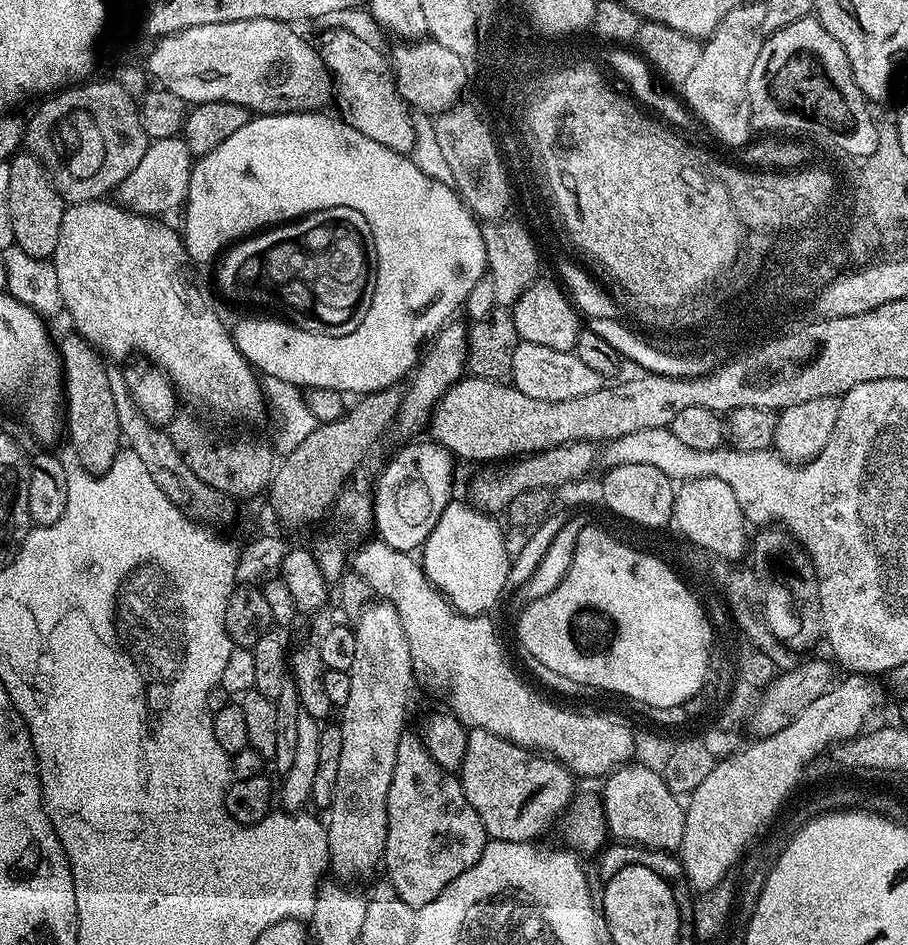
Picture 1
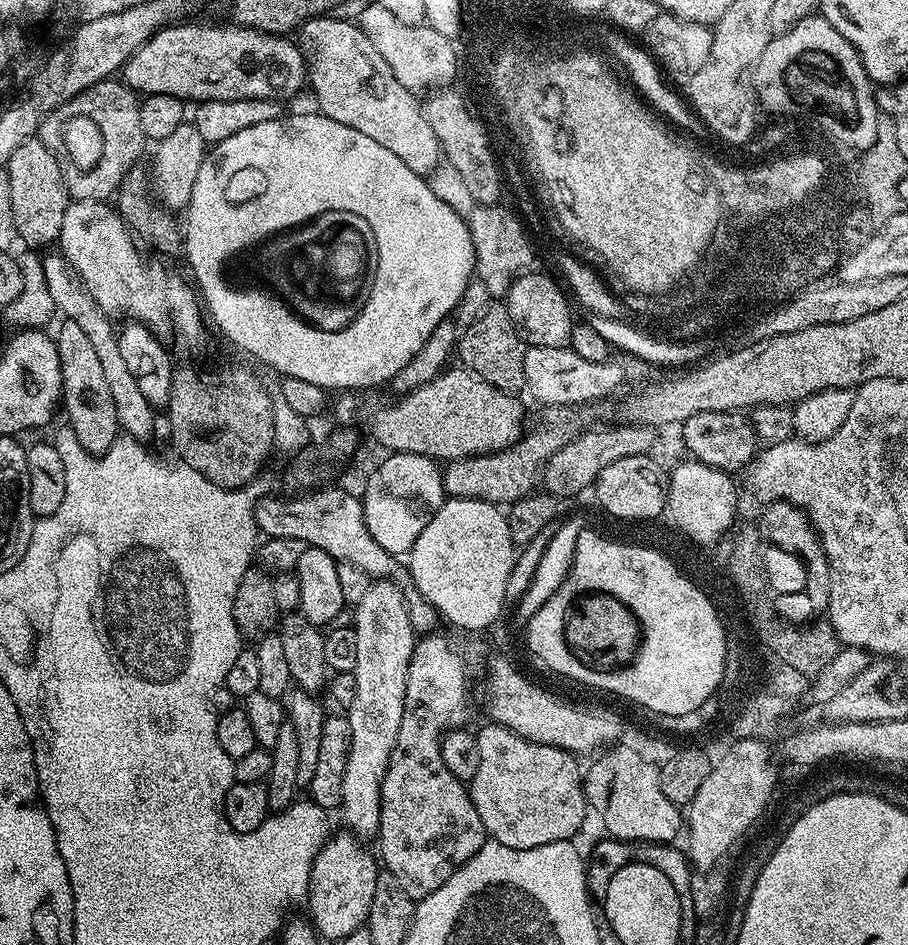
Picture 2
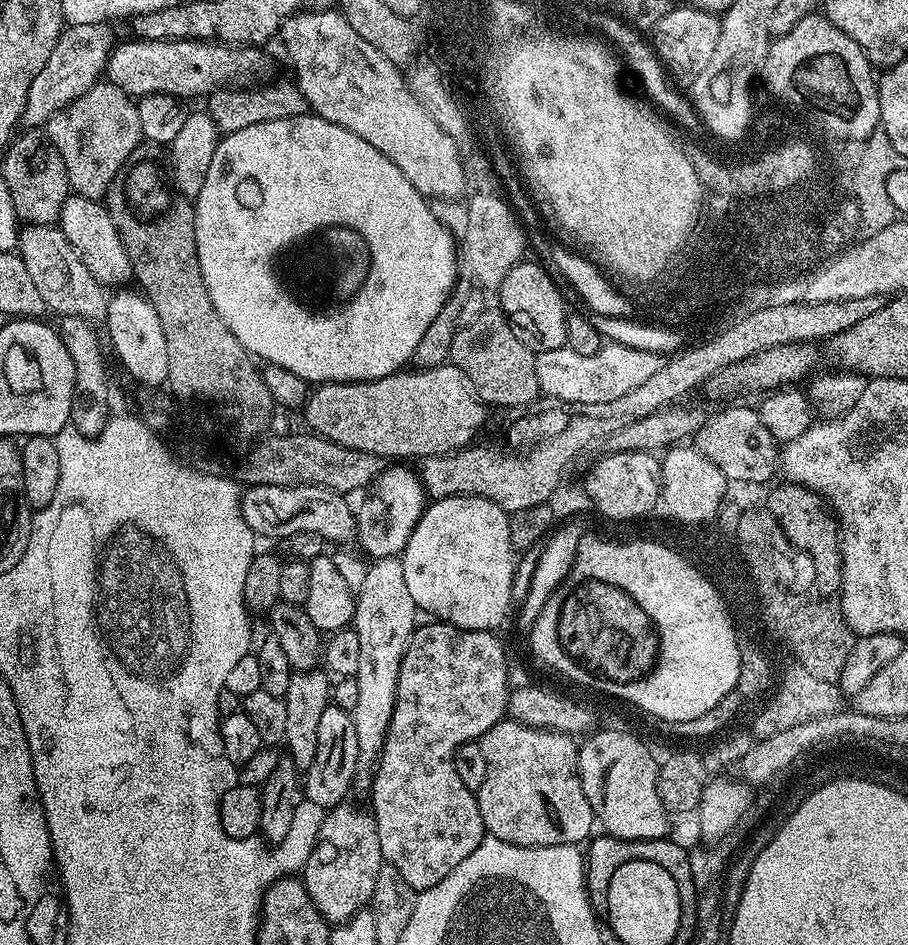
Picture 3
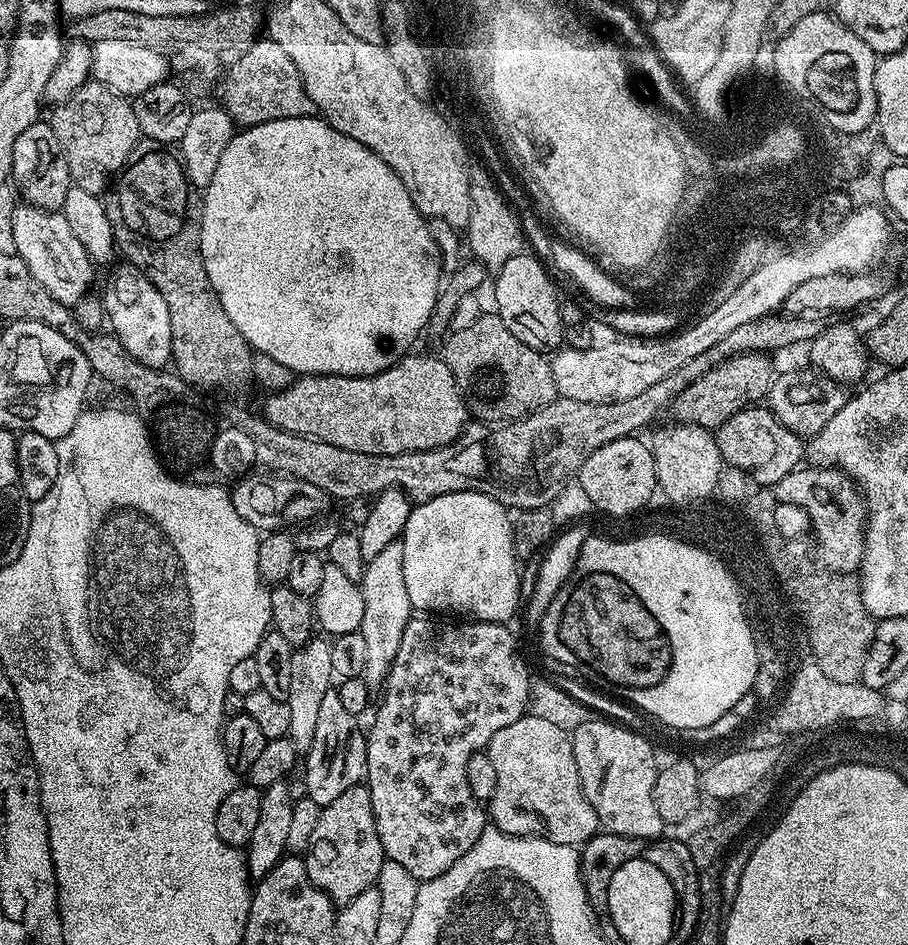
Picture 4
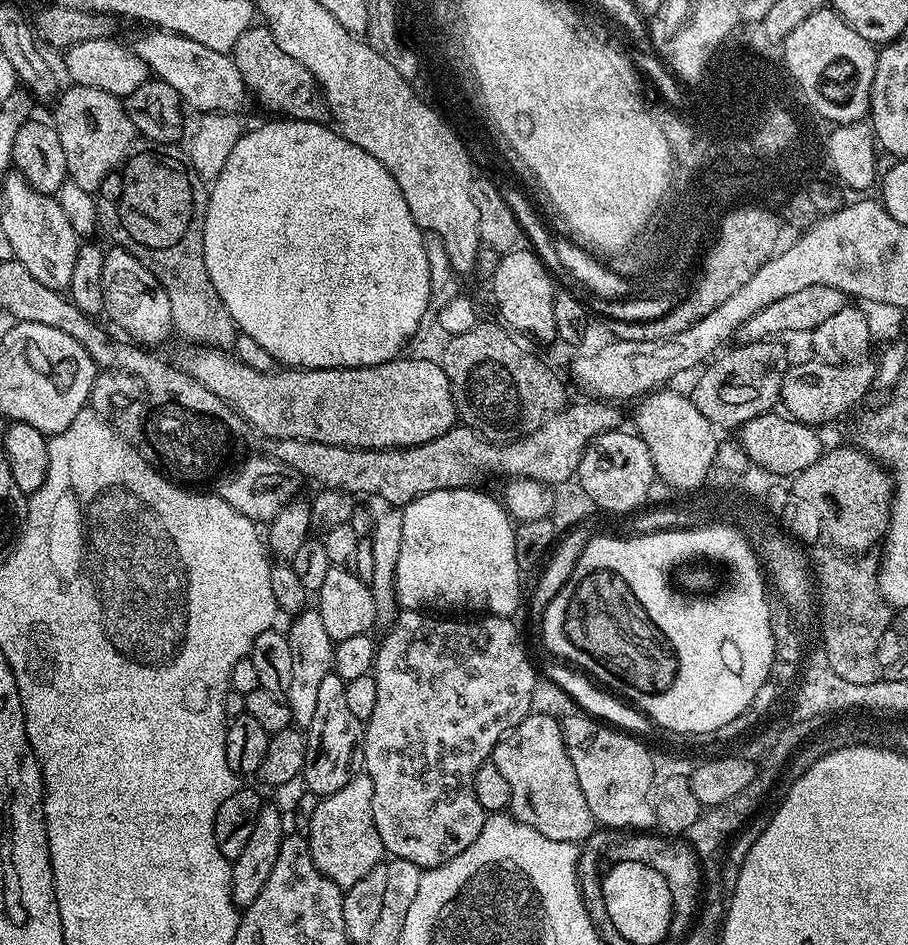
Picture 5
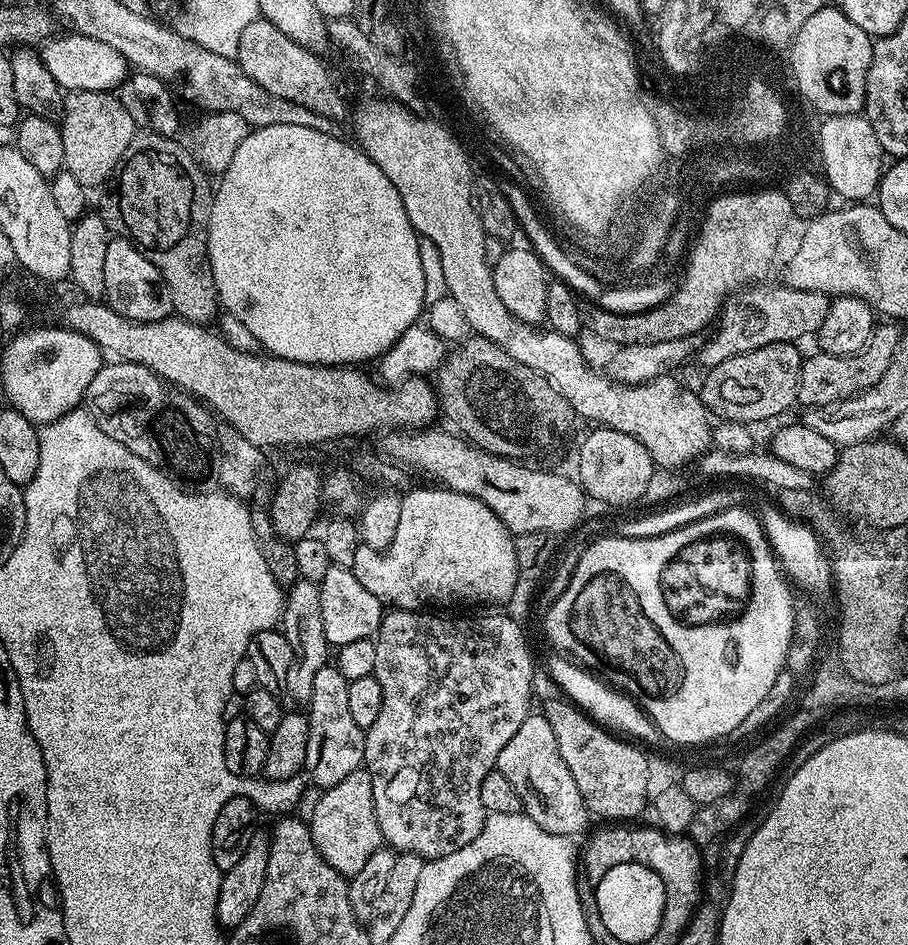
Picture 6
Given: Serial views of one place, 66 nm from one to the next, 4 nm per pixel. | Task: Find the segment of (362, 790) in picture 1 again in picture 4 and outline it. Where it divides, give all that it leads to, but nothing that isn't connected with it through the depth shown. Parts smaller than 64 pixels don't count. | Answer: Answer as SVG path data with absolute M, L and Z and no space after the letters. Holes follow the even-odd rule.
M393 542L381 552L374 554L365 563L364 576L358 582L362 590L362 626L360 633L366 642L366 670L363 677L370 686L383 685L388 677L394 654L398 652L398 642L402 640L402 630L413 619L414 609L406 592L403 578L403 546Z

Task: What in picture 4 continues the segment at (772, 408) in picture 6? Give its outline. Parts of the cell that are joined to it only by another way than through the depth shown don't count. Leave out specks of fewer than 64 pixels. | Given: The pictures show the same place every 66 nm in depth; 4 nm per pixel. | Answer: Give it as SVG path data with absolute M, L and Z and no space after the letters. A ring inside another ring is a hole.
M743 352L731 356L716 367L702 374L686 390L682 390L672 399L670 412L681 424L696 424L699 428L715 430L720 428L731 416L738 414L746 407L755 405L767 397L772 387L774 371L767 355L762 352Z

